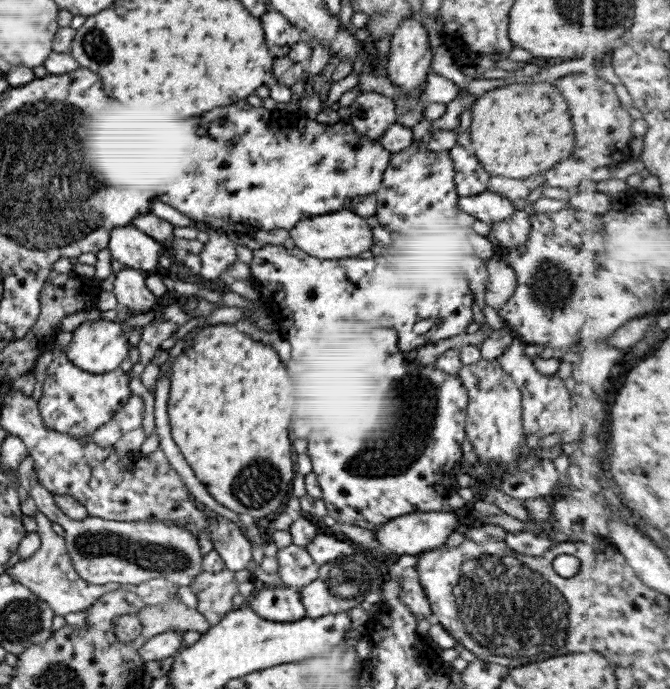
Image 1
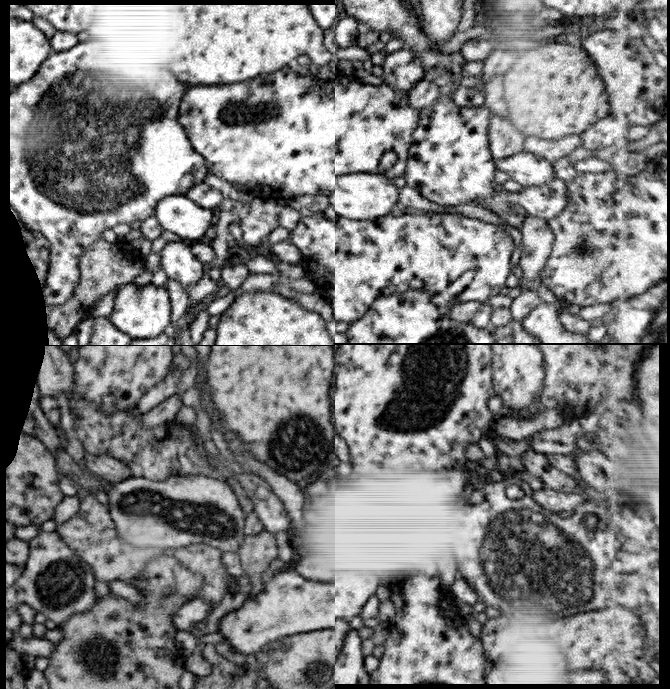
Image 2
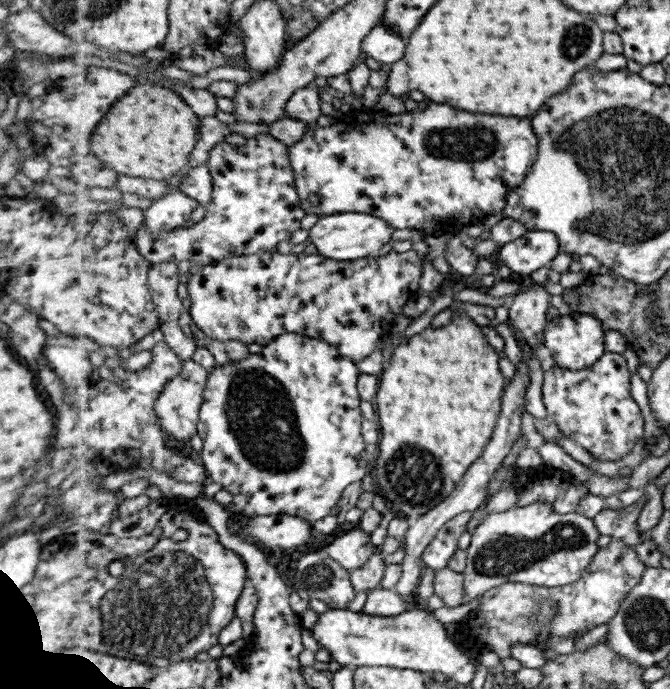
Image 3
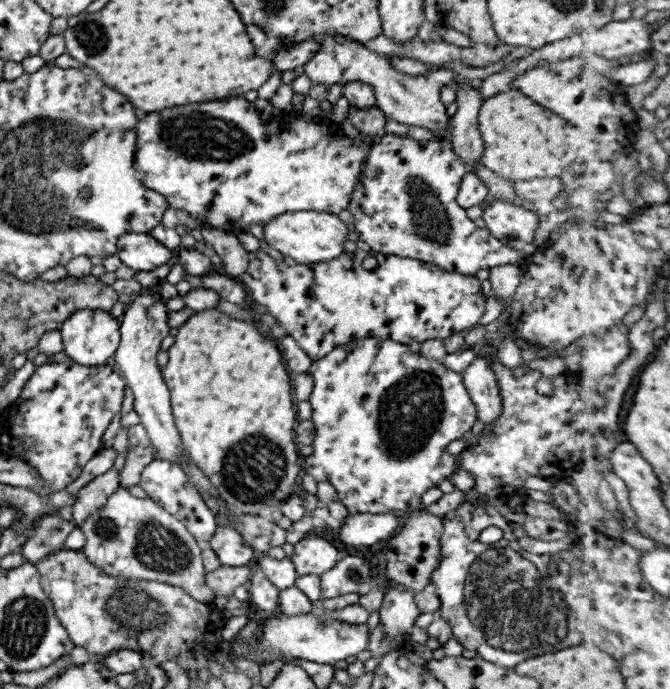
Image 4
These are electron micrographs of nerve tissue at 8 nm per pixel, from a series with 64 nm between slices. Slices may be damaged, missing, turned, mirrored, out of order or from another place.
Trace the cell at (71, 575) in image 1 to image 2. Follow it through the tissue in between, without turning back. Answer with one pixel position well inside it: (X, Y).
(91, 533)

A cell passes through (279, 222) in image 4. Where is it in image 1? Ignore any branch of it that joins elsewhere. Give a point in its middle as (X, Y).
(338, 235)

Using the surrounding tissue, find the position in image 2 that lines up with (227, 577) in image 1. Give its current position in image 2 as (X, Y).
(268, 540)

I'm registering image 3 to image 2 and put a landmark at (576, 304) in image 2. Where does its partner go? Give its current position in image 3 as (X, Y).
(126, 344)

